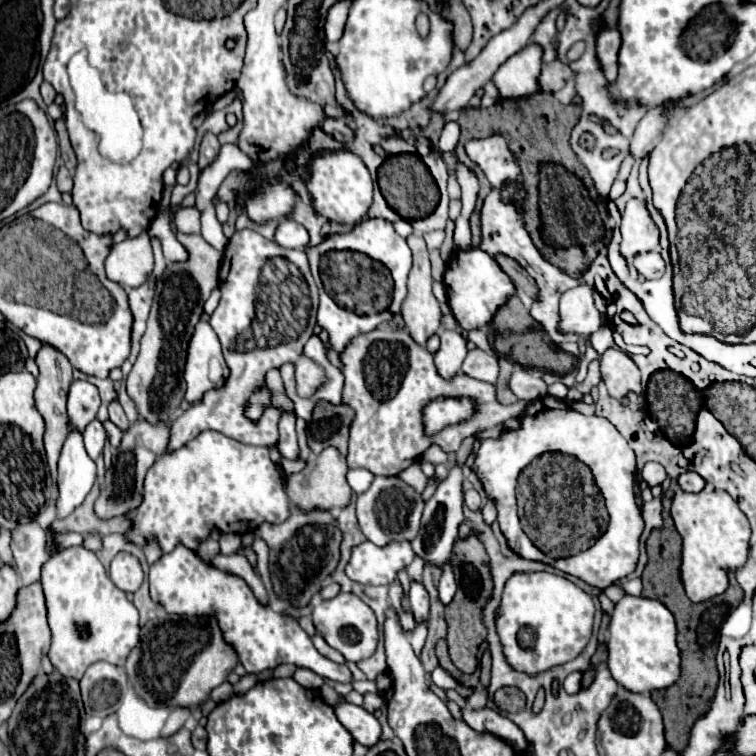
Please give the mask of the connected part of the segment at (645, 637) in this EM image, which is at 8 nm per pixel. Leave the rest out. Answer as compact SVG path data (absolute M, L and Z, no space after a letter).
M623 596L613 610L609 624L609 670L619 686L629 692L649 692L669 688L679 678L679 648L673 614L659 602L649 598Z

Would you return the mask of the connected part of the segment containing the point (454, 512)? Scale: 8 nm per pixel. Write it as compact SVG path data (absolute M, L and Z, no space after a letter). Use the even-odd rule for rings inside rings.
M453 456L447 460L447 468L449 468L449 476L439 484L437 492L425 504L425 510L421 516L421 532L411 540L413 552L431 566L441 566L443 562L449 560L453 544L457 540L459 524L465 520L463 516L463 470L455 462Z

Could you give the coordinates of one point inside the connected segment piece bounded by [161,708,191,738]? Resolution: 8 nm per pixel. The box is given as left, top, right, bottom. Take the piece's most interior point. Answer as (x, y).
(177, 718)

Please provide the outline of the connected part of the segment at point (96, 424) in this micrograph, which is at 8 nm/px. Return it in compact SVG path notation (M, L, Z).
M93 420L93 422L85 428L85 432L83 432L83 440L85 440L85 450L87 450L87 454L89 454L93 460L97 460L97 456L103 452L103 444L105 444L105 440L107 440L103 424L101 424L99 420Z

